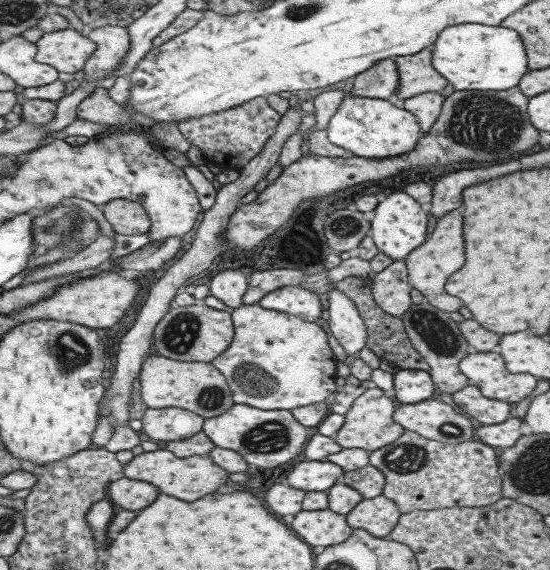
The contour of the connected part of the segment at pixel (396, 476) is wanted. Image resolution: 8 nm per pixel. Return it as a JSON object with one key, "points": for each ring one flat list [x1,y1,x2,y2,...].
{"points":[[404,430,393,443,369,452,368,464,384,475,381,495,393,501,400,514,449,507,483,507,502,497,496,452,481,441,443,444]]}

